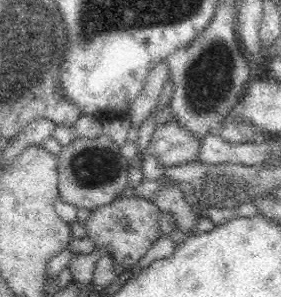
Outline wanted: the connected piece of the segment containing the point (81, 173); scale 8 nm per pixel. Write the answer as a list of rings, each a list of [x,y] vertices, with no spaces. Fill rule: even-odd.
[[[104,133],[94,138],[73,136],[57,156],[60,200],[91,211],[114,202],[126,188],[130,188],[130,163],[122,155],[121,146]]]

